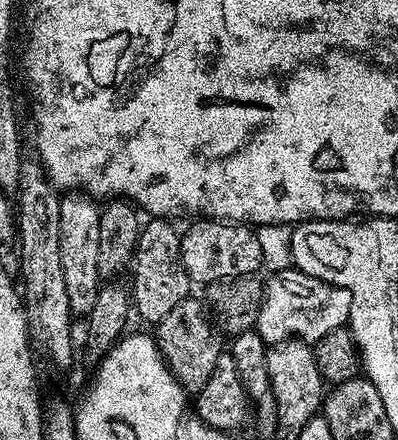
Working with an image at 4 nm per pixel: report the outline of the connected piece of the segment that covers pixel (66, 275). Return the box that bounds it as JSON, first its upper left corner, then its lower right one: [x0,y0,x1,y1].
[58,192,102,316]

